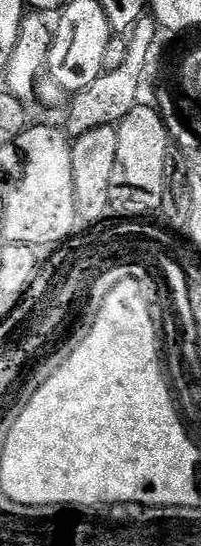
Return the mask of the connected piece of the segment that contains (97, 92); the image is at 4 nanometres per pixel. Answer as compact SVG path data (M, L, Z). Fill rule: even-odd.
M151 16L141 18L130 31L127 40L127 55L121 67L106 71L99 80L95 80L95 83L91 84L90 88L75 94L70 99L67 120L63 123L68 137L74 139L84 132L89 132L92 128L118 125L131 112L136 105L136 89L138 89L139 79L145 67L148 49L153 43L158 29L157 23Z

